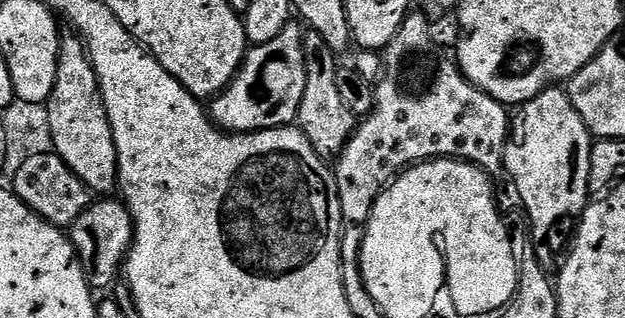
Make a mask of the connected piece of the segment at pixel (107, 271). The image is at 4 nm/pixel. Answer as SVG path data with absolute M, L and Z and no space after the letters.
M114 197L91 202L90 207L80 215L73 227L69 228L69 237L74 242L74 252L83 264L88 265L88 278L95 288L106 287L114 278L119 278L130 245L134 241L134 217L125 202Z

